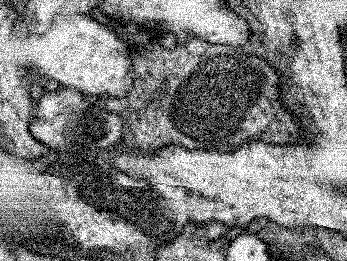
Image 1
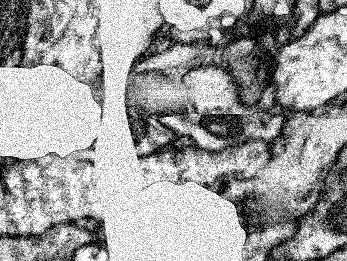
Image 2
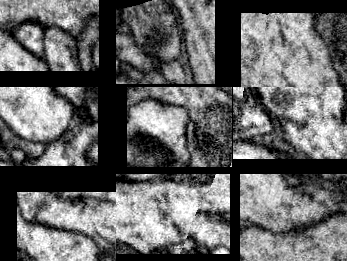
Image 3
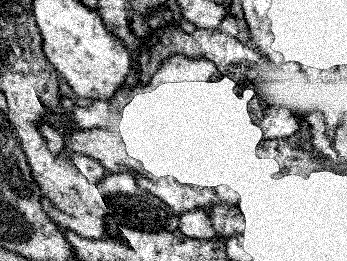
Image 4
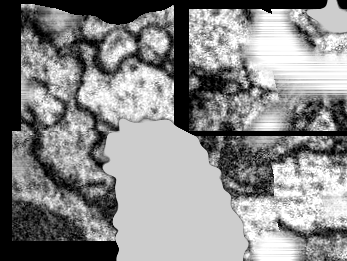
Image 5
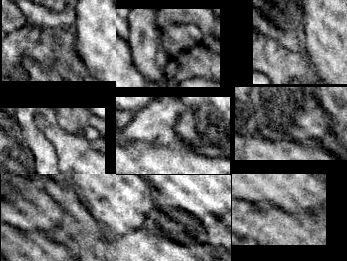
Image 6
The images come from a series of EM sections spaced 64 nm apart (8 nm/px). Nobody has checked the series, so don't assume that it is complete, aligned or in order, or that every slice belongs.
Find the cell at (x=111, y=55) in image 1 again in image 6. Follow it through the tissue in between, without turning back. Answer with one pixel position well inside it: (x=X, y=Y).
(x=113, y=49)

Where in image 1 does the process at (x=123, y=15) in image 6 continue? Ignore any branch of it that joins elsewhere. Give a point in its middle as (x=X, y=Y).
(x=43, y=7)

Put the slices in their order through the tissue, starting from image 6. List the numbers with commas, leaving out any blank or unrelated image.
6, 3, 4, 2, 5, 1

